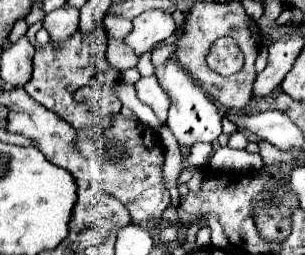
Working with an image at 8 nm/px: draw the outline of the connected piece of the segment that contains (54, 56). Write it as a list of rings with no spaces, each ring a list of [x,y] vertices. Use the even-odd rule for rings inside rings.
[[[97,30],[93,36],[83,36],[81,32],[75,32],[69,40],[65,40],[61,44],[59,50],[53,48],[53,44],[45,44],[41,46],[37,52],[35,52],[35,58],[33,58],[33,76],[29,78],[29,84],[25,84],[25,90],[31,98],[35,98],[39,104],[43,104],[45,108],[57,112],[63,120],[67,120],[75,130],[77,128],[85,128],[85,124],[95,124],[99,122],[103,128],[109,124],[109,122],[101,122],[101,120],[107,120],[103,118],[105,116],[111,116],[111,114],[117,114],[119,112],[119,104],[109,104],[109,108],[99,108],[97,116],[93,116],[93,106],[81,106],[81,104],[75,104],[73,100],[73,92],[85,84],[97,84],[97,82],[105,82],[103,72],[111,72],[113,68],[107,64],[107,58],[105,58],[105,50],[107,50],[107,36],[105,36],[105,30]]]

